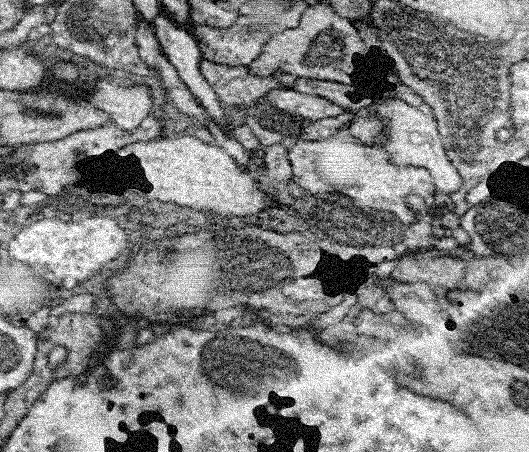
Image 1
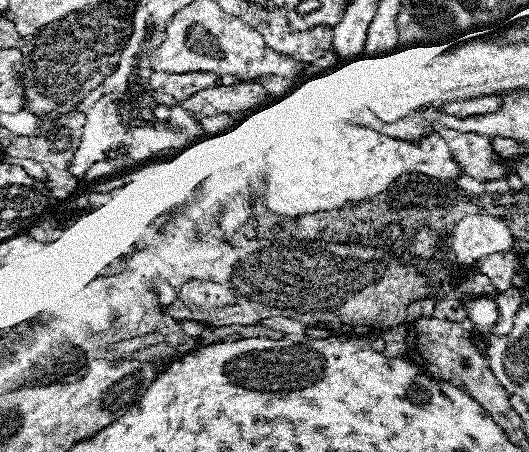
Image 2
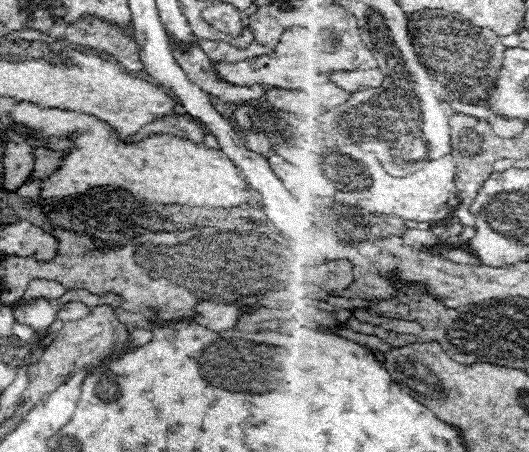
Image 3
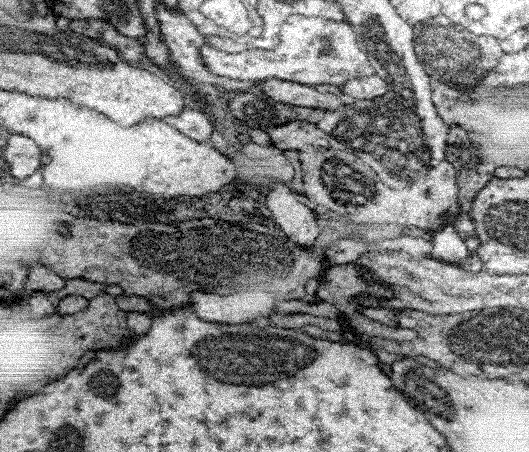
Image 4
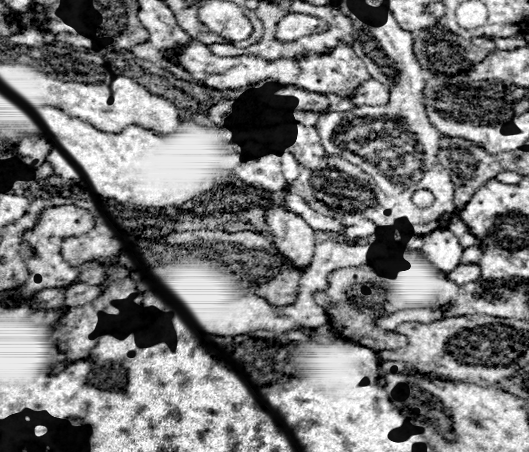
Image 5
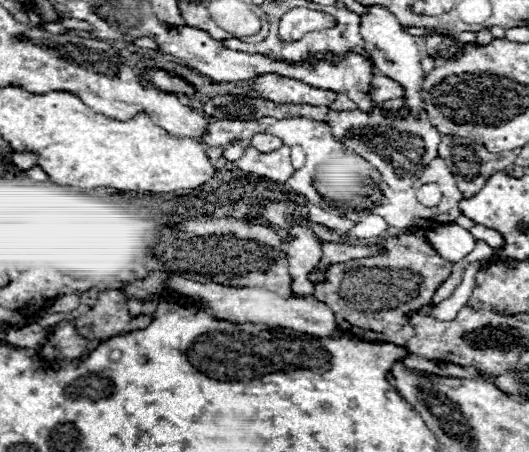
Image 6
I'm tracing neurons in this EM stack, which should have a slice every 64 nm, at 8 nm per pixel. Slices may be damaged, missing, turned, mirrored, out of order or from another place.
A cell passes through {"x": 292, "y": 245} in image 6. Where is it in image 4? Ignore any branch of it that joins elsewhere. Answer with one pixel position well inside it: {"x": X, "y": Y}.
{"x": 297, "y": 220}

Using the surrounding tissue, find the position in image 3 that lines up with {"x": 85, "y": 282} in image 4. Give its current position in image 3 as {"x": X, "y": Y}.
{"x": 84, "y": 289}

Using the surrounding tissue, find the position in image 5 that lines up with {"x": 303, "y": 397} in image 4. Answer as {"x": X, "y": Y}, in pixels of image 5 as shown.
{"x": 290, "y": 408}

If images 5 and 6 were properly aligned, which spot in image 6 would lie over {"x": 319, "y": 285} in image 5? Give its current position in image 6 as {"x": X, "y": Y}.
{"x": 323, "y": 282}

